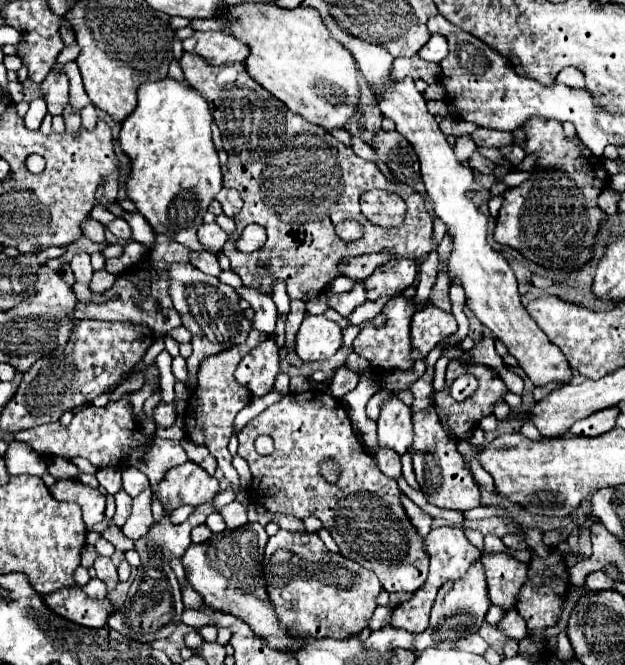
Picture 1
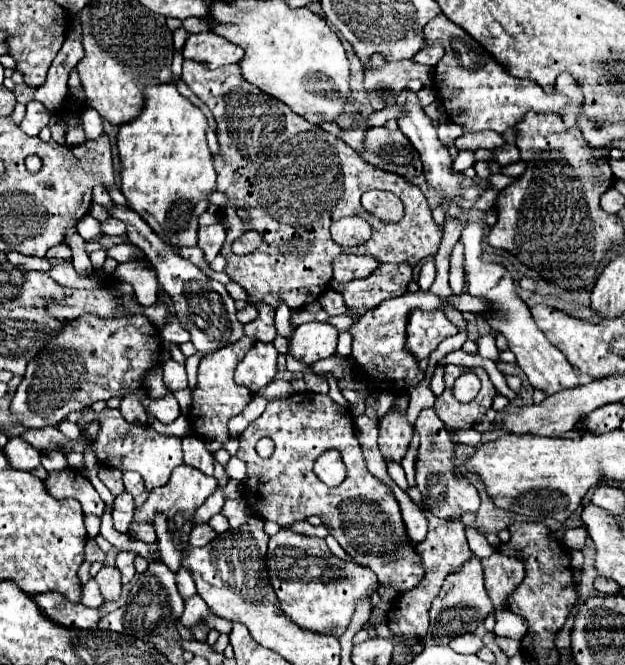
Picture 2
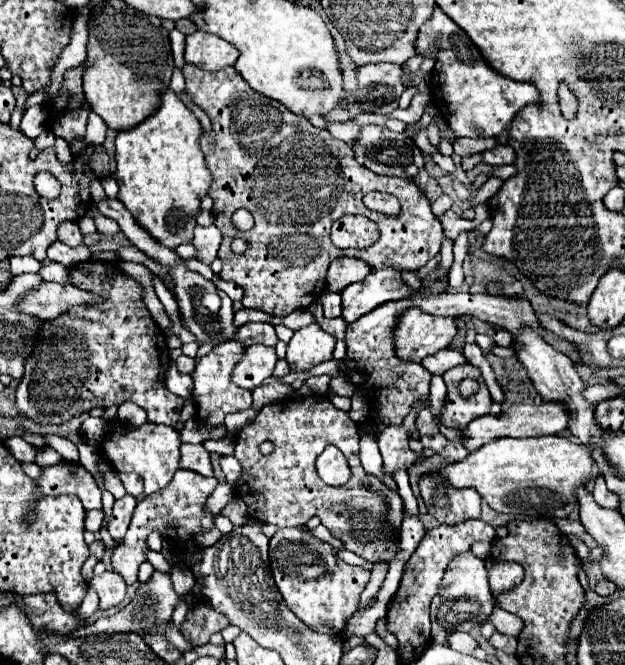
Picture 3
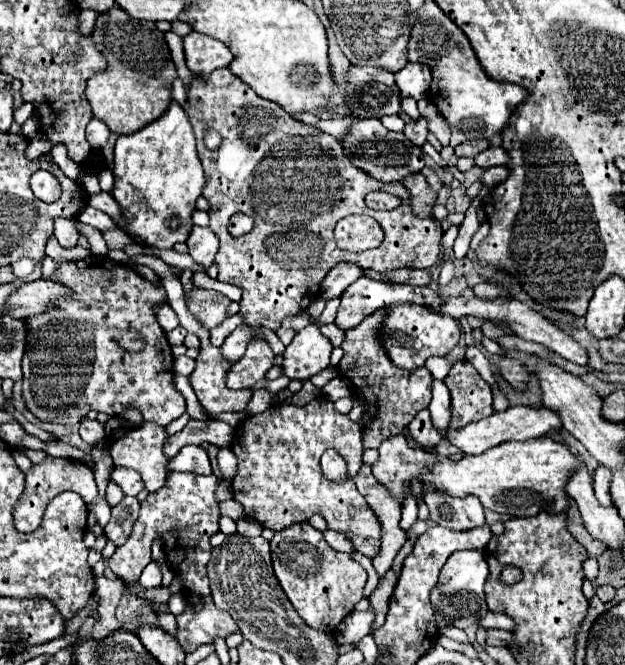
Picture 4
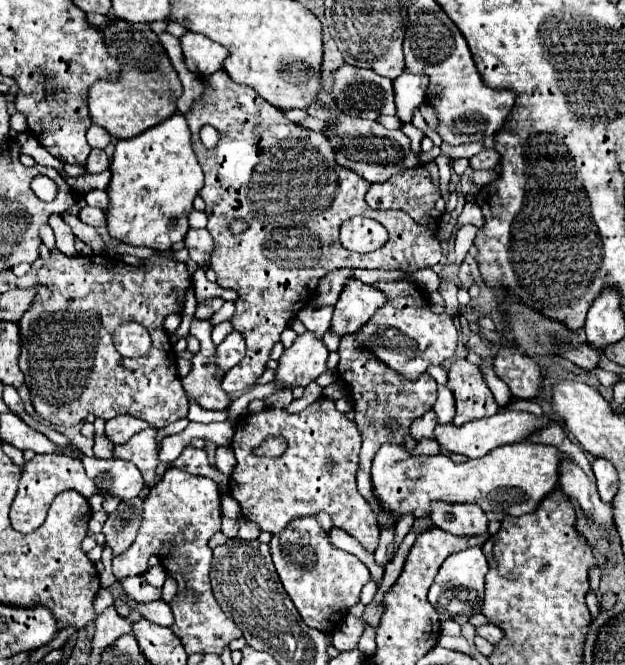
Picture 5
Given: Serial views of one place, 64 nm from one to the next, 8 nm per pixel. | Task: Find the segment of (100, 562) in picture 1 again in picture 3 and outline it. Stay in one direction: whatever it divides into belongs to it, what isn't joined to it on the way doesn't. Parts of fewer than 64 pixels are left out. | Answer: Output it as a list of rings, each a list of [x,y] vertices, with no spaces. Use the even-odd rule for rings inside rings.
[[[104,572],[102,576],[94,576],[90,580],[90,586],[100,596],[100,610],[118,606],[126,596],[126,584],[116,572]]]

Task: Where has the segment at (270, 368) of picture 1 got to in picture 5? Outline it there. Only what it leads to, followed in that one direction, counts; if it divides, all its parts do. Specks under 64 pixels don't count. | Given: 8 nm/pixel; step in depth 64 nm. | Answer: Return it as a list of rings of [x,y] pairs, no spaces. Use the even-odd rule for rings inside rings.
[[[224,70],[206,76],[202,82],[206,86],[206,92],[184,118],[192,132],[192,148],[204,172],[204,188],[198,196],[206,202],[204,212],[208,214],[208,232],[214,240],[210,268],[216,272],[218,284],[222,288],[232,288],[238,292],[238,300],[234,302],[236,312],[230,322],[246,342],[246,356],[222,380],[222,390],[230,396],[236,396],[246,392],[248,386],[254,386],[262,376],[266,362],[270,360],[270,350],[276,342],[280,342],[280,334],[286,330],[288,322],[298,314],[298,310],[314,298],[316,284],[324,274],[336,268],[416,272],[436,266],[442,258],[442,246],[434,230],[416,224],[406,212],[372,210],[364,200],[370,182],[336,164],[334,148],[328,144],[328,138],[324,134],[300,128],[298,124],[286,120],[282,110],[268,104],[252,88],[232,82]],[[204,124],[214,126],[220,134],[220,140],[214,148],[206,148],[200,140],[200,128]],[[352,216],[374,218],[388,230],[390,240],[380,250],[370,254],[342,250],[338,228]],[[232,218],[244,220],[248,228],[240,234],[232,234]]]

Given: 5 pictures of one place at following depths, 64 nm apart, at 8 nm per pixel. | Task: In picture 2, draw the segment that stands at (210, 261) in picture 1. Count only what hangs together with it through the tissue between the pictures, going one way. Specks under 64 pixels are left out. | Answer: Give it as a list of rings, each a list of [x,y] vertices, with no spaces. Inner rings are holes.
[[[198,246],[180,247],[179,254],[183,258],[187,258],[191,263],[198,266],[201,270],[210,268],[210,264],[204,260],[204,253]]]

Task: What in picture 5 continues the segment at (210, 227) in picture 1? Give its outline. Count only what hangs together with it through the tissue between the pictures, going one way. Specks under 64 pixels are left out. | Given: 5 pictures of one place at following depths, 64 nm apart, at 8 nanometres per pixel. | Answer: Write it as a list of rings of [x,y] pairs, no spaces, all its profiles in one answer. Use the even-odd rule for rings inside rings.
[[[202,228],[202,230],[188,230],[188,234],[184,238],[184,244],[186,244],[188,252],[190,252],[190,258],[198,266],[206,266],[208,264],[206,260],[208,260],[208,256],[214,250],[214,242],[212,242],[212,238],[210,238],[206,228]]]

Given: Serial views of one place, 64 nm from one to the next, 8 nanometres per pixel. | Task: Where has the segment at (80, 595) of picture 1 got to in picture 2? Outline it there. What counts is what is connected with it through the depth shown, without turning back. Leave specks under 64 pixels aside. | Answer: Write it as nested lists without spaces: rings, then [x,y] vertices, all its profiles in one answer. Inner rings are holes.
[[[44,592],[32,596],[36,606],[52,618],[52,622],[60,622],[62,626],[72,626],[72,628],[94,628],[96,622],[100,620],[100,610],[90,610],[82,602],[72,604],[58,592]]]

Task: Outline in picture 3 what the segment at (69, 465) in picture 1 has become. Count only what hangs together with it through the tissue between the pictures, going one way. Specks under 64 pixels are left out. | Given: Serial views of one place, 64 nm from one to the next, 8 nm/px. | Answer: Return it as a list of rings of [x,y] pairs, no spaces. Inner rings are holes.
[[[45,446],[37,450],[35,463],[40,467],[51,466],[62,462],[61,456],[50,446]]]

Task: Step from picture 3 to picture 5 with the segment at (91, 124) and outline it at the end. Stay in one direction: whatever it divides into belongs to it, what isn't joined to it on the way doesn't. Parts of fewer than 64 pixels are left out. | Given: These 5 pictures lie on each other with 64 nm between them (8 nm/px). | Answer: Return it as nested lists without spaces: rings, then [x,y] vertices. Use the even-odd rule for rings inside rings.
[[[92,124],[88,130],[88,144],[92,148],[106,148],[110,144],[110,134],[104,128]]]

